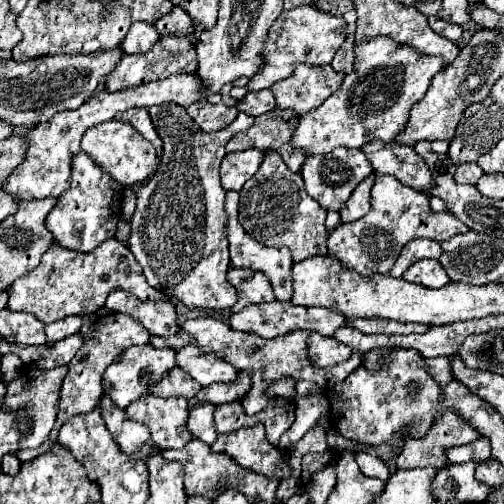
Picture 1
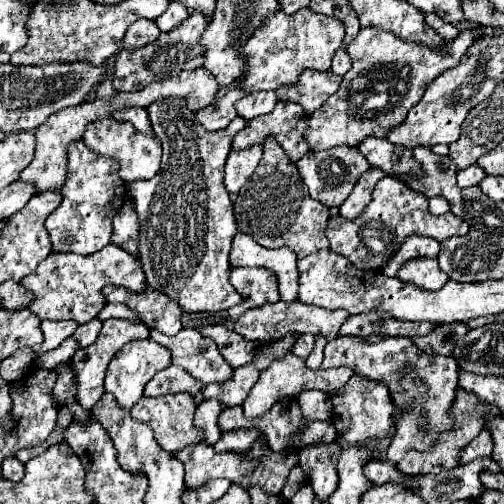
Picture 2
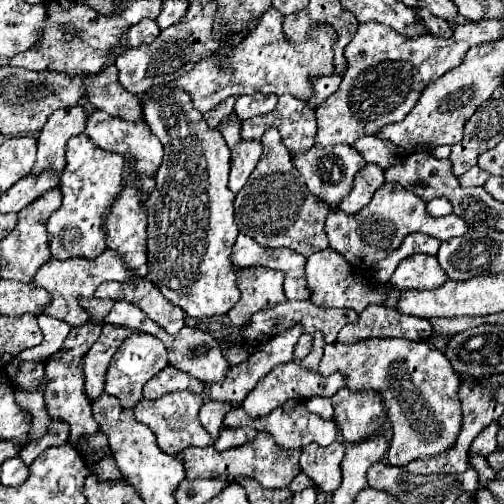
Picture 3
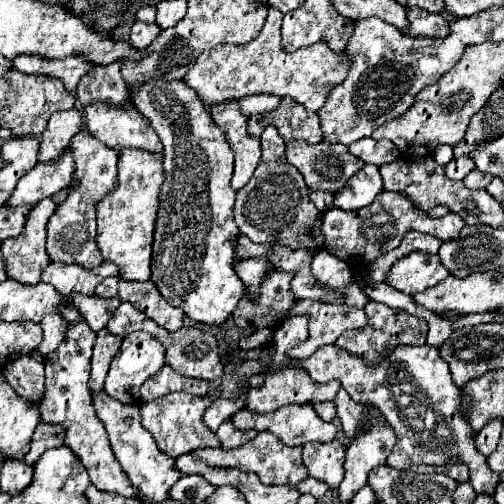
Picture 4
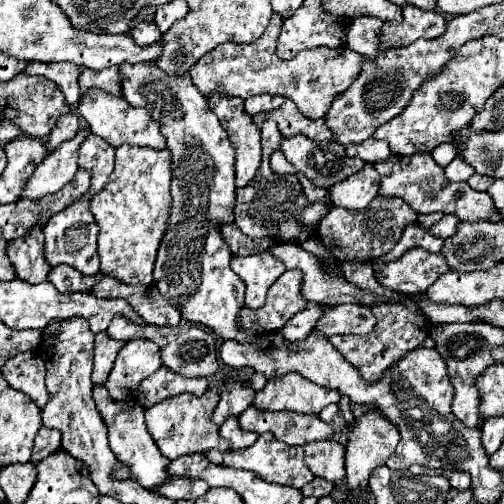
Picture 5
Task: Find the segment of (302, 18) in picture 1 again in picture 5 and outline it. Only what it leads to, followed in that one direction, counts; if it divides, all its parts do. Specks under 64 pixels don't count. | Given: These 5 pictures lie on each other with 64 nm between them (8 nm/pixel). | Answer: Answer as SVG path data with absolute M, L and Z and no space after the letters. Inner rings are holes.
M274 14L268 30L264 32L260 40L252 44L226 42L226 44L220 44L220 48L204 54L198 60L198 64L194 64L190 70L190 76L196 88L204 96L210 96L214 90L230 94L230 96L238 96L238 98L248 98L254 94L278 94L284 98L292 98L298 110L306 118L310 120L324 118L334 98L344 94L346 88L362 72L364 58L350 48L336 48L336 50L316 48L316 50L304 50L296 54L294 60L284 62L276 56L276 36L280 34L280 24L282 24L282 18Z

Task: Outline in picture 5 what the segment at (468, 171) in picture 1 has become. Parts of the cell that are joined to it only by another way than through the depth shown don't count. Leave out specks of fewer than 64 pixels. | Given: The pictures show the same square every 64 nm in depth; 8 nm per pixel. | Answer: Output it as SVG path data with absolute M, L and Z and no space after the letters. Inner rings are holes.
M474 174L468 178L468 184L478 190L478 192L486 192L492 184L494 184L494 178L488 178L488 176L480 176L480 174Z

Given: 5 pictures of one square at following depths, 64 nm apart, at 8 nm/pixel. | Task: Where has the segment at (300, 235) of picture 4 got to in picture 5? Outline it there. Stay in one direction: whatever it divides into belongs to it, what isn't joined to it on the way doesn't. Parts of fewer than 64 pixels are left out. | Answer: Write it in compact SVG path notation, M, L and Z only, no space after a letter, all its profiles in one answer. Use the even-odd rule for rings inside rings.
M266 120L262 124L262 162L256 172L256 176L244 186L236 188L236 226L250 238L260 238L260 236L272 236L278 242L292 242L300 244L310 238L310 230L302 230L300 224L296 224L296 216L306 208L308 198L302 190L302 184L296 176L278 176L270 170L270 156L274 150L280 148L282 134L276 128L272 120Z

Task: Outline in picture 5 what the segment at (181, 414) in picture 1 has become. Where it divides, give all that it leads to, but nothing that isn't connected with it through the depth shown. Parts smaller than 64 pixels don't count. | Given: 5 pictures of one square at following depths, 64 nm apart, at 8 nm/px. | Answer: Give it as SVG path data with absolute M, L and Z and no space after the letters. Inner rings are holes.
M208 388L202 396L194 394L180 394L172 400L162 400L160 404L146 410L146 426L152 434L156 446L168 460L176 460L184 454L196 454L196 452L208 452L208 450L220 450L228 452L230 444L218 434L218 426L212 422L212 412L216 410L216 404L220 400L220 394Z

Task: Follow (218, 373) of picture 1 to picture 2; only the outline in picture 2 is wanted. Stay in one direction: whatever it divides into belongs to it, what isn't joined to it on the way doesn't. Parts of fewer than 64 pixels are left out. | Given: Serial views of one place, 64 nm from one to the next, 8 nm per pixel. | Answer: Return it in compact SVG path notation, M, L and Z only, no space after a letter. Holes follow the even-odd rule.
M182 328L176 336L150 330L150 338L172 352L172 364L184 368L204 384L224 382L232 376L232 366L222 358L216 344L196 332L196 328Z

